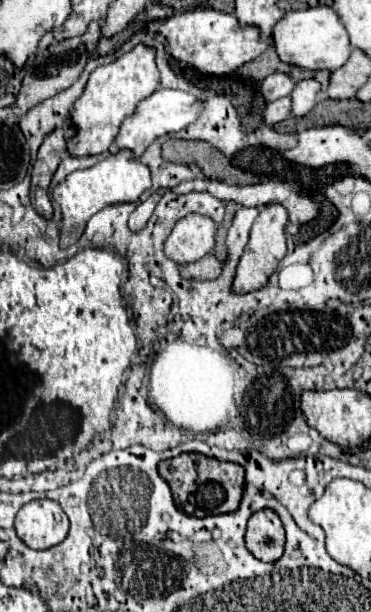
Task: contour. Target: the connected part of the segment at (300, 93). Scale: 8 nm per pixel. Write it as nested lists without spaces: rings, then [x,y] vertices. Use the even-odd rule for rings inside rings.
[[[314,78],[298,82],[294,92],[290,94],[292,96],[292,114],[294,116],[308,114],[314,108],[314,104],[316,104],[316,96],[318,96],[320,88],[322,88],[320,82],[316,82]]]

